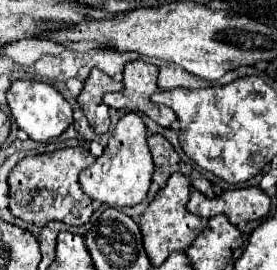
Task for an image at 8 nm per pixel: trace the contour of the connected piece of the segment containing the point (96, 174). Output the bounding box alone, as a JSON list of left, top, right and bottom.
[79,113,155,207]

